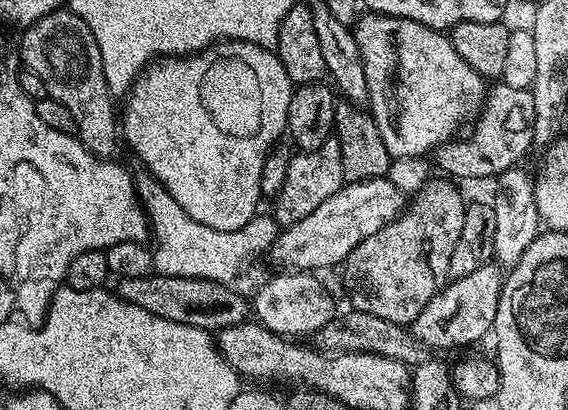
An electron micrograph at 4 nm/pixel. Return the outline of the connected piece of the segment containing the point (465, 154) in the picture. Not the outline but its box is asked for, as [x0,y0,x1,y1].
[436,84,535,180]

